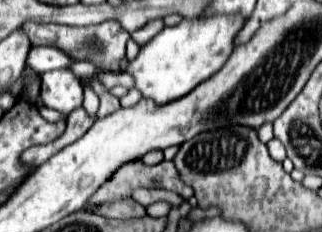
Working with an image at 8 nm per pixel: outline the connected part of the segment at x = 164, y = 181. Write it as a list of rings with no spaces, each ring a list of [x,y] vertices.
[[[139,159],[139,161],[127,161],[127,165],[117,169],[115,175],[111,177],[111,181],[105,181],[95,191],[95,197],[91,197],[91,201],[85,207],[89,209],[95,205],[103,205],[103,203],[119,201],[123,197],[131,197],[131,193],[139,187],[169,189],[169,191],[179,193],[183,199],[193,197],[193,189],[187,187],[179,179],[173,161],[161,161],[153,167],[149,167]]]

